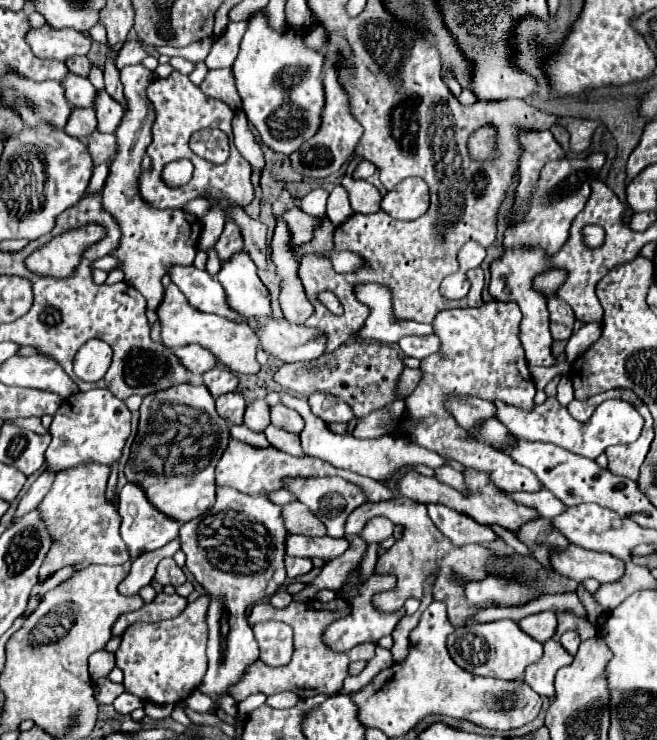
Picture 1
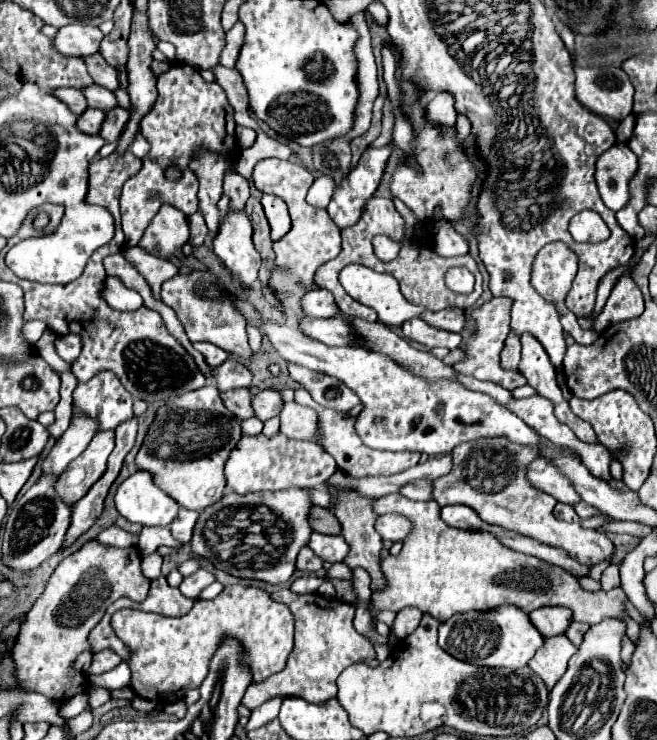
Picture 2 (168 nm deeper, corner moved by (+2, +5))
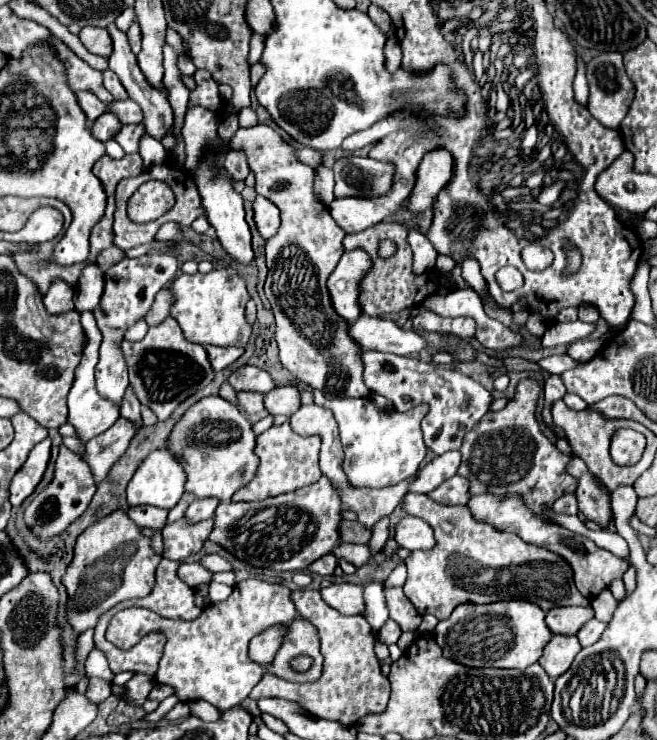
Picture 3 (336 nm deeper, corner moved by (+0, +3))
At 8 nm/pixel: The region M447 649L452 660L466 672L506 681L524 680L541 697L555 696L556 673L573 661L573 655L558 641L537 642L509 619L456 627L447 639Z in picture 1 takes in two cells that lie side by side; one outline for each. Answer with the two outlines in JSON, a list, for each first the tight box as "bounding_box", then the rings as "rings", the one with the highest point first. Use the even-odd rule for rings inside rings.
[{"bounding_box":[447,619,543,681],"rings":[[[509,619],[456,627],[447,639],[447,649],[452,660],[466,672],[506,681],[524,680],[526,667],[543,656],[543,643],[528,636]]]},{"bounding_box":[524,639,573,697],"rings":[[[554,639],[543,643],[543,656],[525,669],[524,681],[541,697],[555,696],[555,676],[560,668],[569,666],[573,655]]]}]

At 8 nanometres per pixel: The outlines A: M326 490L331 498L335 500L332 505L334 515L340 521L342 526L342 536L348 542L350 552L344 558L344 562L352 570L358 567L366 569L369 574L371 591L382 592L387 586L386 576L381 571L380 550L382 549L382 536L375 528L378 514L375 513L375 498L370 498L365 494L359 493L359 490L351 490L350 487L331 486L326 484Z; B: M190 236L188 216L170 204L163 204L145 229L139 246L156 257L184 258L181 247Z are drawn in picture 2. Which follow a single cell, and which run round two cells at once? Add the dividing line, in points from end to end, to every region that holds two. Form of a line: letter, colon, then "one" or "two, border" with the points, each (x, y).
A: one
B: one

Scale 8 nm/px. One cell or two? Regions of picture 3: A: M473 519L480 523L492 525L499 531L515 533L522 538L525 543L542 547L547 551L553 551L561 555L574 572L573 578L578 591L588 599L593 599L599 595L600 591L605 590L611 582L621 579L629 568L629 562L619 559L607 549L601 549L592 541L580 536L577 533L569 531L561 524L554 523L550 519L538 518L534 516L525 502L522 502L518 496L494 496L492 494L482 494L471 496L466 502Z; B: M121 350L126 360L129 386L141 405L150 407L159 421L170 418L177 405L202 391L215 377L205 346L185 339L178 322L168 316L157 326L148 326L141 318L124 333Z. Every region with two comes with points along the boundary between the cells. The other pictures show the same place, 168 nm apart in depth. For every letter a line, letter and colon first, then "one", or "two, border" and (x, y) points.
A: one
B: two, border (148, 326), (141, 340), (133, 342), (124, 340)

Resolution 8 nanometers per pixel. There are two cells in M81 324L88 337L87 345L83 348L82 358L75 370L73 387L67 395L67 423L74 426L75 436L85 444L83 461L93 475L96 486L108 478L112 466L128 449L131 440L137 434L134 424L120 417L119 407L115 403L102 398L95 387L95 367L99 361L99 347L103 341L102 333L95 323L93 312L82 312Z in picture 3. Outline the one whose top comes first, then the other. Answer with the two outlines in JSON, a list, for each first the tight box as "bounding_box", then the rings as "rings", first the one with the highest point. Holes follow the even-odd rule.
[{"bounding_box":[67,312,119,444],"rings":[[[82,312],[81,324],[88,337],[87,345],[83,348],[82,358],[75,370],[75,378],[73,387],[70,388],[67,395],[67,423],[74,426],[75,436],[81,441],[81,444],[86,444],[90,439],[102,434],[104,431],[112,427],[113,423],[119,419],[119,407],[115,403],[102,398],[96,391],[95,387],[95,367],[99,361],[99,347],[103,341],[102,333],[95,323],[93,312]]]},{"bounding_box":[82,417,135,486],"rings":[[[119,417],[112,427],[85,444],[82,459],[88,464],[96,486],[108,478],[110,469],[124,455],[135,434],[134,424]]]}]

